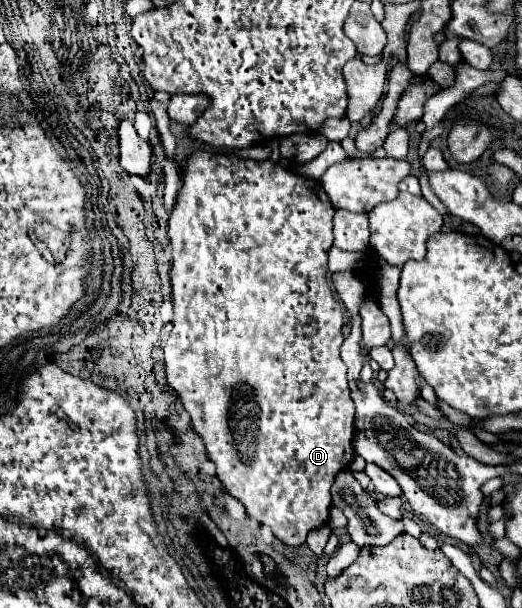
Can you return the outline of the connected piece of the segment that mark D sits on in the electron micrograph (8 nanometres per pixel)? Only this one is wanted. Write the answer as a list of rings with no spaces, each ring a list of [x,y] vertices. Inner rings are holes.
[[[194,151],[182,165],[182,187],[176,195],[176,205],[168,219],[168,239],[172,253],[172,303],[174,321],[172,333],[164,347],[166,377],[170,387],[182,399],[184,409],[192,417],[194,431],[204,439],[208,457],[216,463],[216,475],[226,487],[226,491],[240,499],[246,513],[258,523],[268,525],[272,533],[284,545],[302,545],[310,529],[328,523],[330,515],[330,487],[340,469],[350,465],[354,457],[352,433],[354,433],[354,401],[350,397],[350,387],[346,381],[346,365],[340,359],[342,335],[342,307],[334,299],[328,287],[328,251],[332,247],[332,215],[334,207],[324,193],[320,181],[298,175],[290,169],[272,163],[272,159],[240,159],[236,155],[220,155],[210,151]]]

